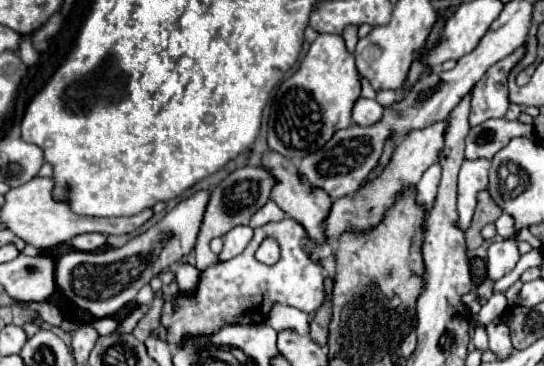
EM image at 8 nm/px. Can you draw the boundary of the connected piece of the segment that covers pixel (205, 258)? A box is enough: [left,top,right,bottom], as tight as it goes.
[195,165,277,271]

